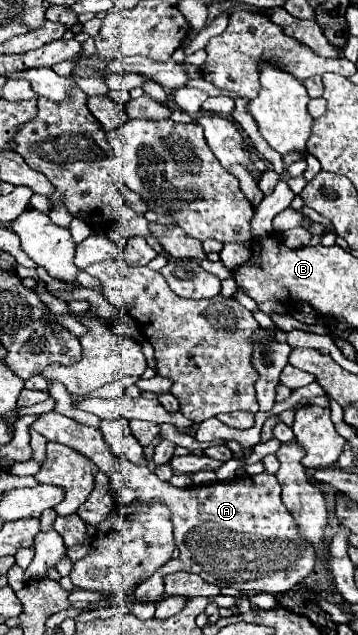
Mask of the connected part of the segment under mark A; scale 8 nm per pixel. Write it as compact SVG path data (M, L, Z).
M56 411L42 415L32 427L48 441L64 443L95 462L98 469L109 477L112 490L117 492L119 486L130 487L138 491L138 501L162 501L170 507L174 539L180 549L180 557L170 559L166 565L162 565L162 569L158 569L158 573L154 573L154 577L138 585L134 591L136 601L160 601L164 597L162 577L176 571L192 571L218 587L228 585L238 591L266 591L272 595L292 589L314 571L314 547L310 541L298 535L296 521L280 501L280 485L274 475L246 475L228 483L214 483L196 487L194 491L184 491L160 481L146 465L134 465L114 457L114 453L106 449L102 433L98 433L94 427L82 425Z

